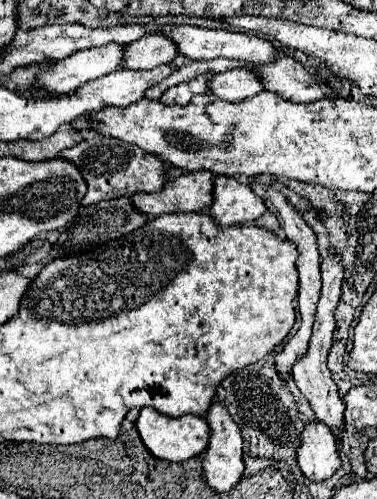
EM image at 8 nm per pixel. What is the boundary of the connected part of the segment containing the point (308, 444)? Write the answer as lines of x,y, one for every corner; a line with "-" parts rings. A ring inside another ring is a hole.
310,422
298,448
298,466
310,482
322,482
334,476
342,466
338,440
322,422

